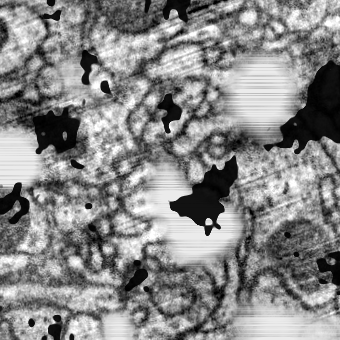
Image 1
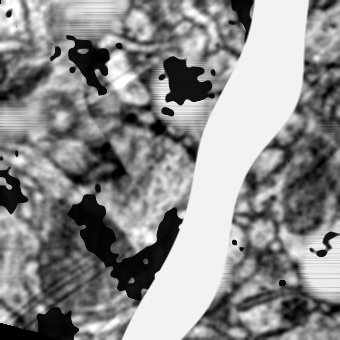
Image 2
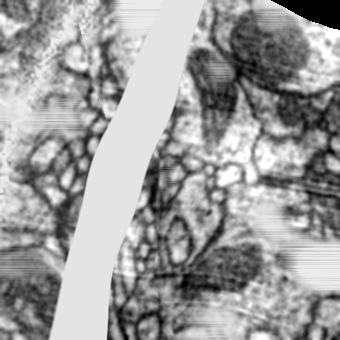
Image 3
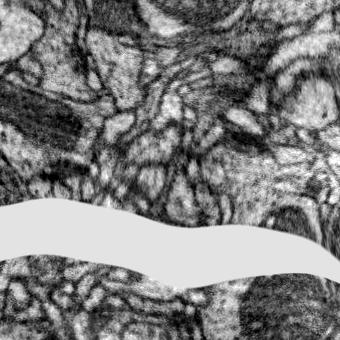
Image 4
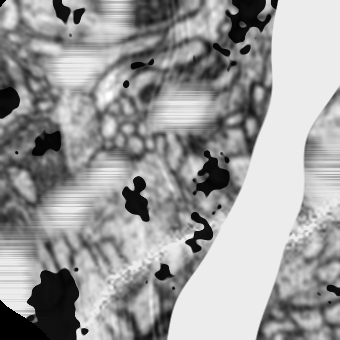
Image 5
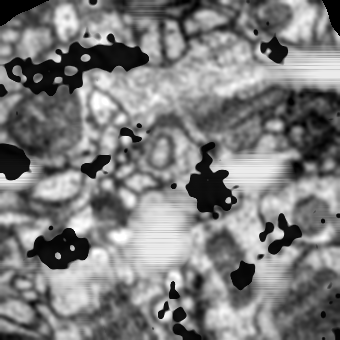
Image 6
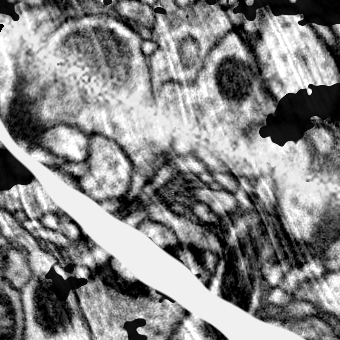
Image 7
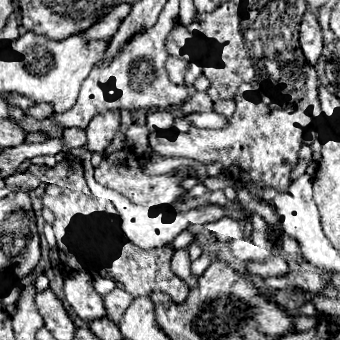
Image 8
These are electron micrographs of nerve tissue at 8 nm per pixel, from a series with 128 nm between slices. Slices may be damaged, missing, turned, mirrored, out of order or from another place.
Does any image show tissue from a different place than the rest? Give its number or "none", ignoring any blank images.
7

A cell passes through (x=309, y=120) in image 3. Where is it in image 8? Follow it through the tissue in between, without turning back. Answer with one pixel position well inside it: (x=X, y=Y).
(x=110, y=24)

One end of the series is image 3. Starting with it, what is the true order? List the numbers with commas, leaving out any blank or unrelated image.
3, 6, 8, 5, 1, 4, 2

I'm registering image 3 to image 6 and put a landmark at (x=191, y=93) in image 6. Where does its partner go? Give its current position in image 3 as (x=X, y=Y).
(x=219, y=286)

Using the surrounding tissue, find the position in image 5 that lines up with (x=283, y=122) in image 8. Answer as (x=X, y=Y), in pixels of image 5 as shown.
(x=103, y=222)

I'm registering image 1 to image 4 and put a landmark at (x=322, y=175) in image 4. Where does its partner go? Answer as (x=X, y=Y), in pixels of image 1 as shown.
(x=336, y=177)

